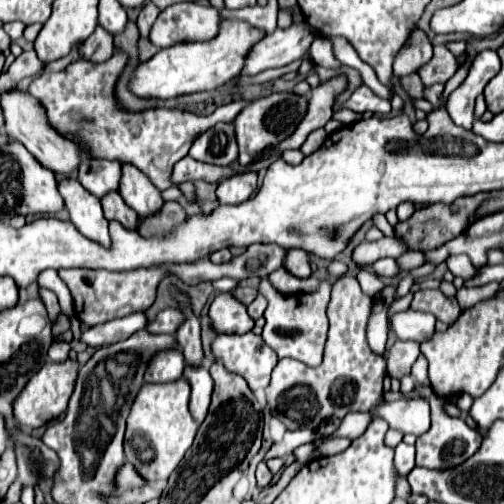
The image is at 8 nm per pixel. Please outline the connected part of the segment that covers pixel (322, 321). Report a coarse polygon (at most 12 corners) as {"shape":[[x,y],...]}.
{"shape":[[268,277],[264,341],[278,359],[316,367],[332,285],[282,295]]}

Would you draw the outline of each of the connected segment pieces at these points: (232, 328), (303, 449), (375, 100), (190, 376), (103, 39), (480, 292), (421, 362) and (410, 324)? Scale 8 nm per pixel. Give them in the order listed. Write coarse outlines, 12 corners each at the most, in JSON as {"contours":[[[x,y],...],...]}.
{"contours":[[[218,293],[208,315],[220,333],[254,327],[246,305]],[[314,443],[300,445],[292,451],[296,463],[308,463],[316,451]],[[366,85],[352,93],[346,107],[358,113],[388,115],[390,101]],[[186,367],[190,411],[200,425],[208,413],[212,377],[206,367]],[[100,25],[80,47],[80,59],[110,59],[112,35]],[[498,283],[462,287],[456,293],[462,309],[492,297]],[[422,355],[412,365],[416,383],[430,387],[428,363]],[[408,309],[390,317],[398,339],[422,343],[436,317]]]}

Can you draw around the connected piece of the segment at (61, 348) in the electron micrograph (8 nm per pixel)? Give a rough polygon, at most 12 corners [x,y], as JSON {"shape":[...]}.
{"shape":[[54,341],[48,349],[52,361],[68,359],[70,345]]}

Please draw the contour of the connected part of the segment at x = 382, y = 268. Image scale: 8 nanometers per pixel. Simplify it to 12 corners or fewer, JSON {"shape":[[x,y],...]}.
{"shape":[[378,259],[372,271],[392,279],[398,273],[394,259]]}

